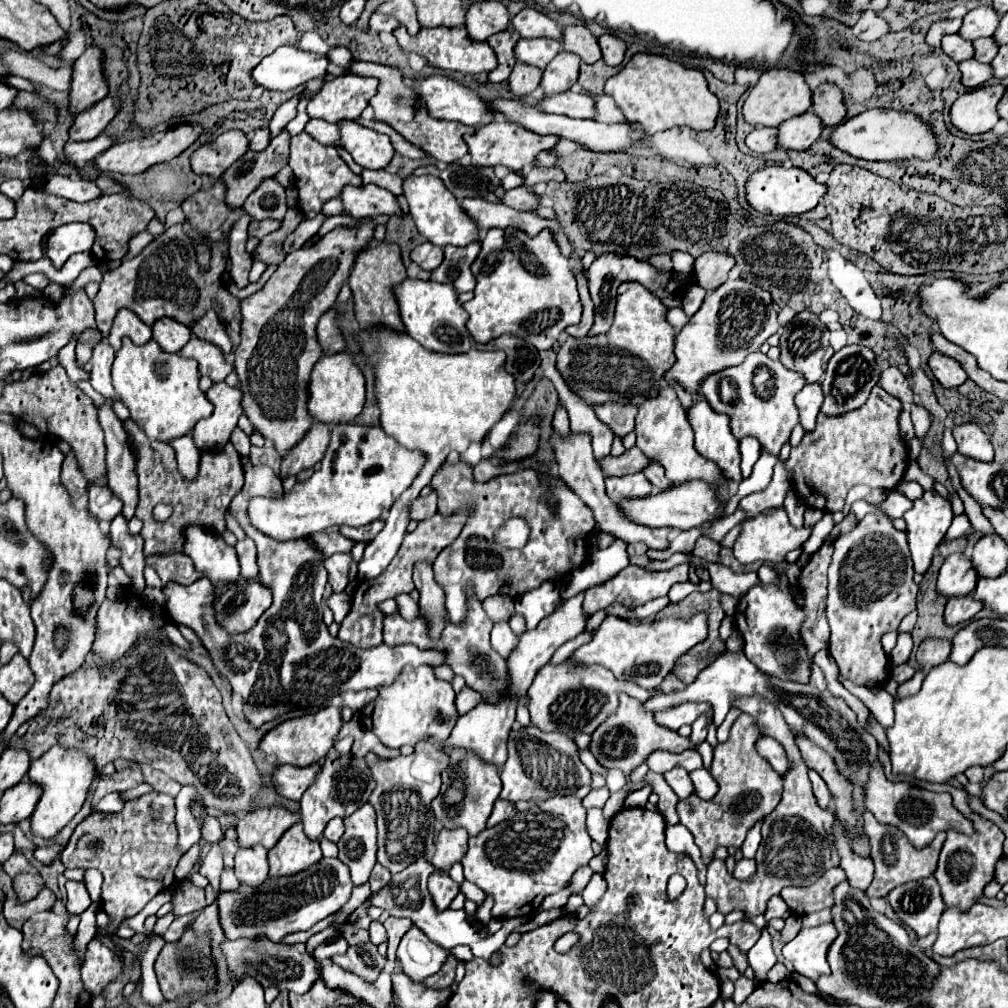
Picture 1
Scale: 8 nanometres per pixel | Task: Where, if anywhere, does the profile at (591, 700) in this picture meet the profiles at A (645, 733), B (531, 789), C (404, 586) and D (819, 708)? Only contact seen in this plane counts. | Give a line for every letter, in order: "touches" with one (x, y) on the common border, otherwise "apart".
A: touches (617, 707)
B: touches (551, 731)
C: apart
D: touches (649, 697)

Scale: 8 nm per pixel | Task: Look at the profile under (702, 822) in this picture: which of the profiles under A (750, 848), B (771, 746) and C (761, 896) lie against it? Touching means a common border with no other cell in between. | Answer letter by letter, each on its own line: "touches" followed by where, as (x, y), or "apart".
A: touches (747, 833)
B: touches (766, 759)
C: touches (778, 802)

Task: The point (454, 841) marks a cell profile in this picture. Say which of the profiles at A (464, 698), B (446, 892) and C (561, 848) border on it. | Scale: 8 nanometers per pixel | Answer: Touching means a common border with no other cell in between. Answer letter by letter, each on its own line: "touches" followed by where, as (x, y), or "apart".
A: apart
B: touches (440, 870)
C: touches (467, 849)

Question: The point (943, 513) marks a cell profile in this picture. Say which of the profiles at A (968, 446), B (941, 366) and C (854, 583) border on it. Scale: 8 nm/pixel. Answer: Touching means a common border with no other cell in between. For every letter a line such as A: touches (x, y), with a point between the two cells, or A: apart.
A: apart
B: apart
C: touches (909, 551)

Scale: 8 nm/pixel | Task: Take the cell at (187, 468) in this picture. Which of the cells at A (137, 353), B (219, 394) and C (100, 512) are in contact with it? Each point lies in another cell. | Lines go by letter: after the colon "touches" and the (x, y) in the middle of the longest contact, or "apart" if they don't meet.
A: touches (180, 436)
B: touches (194, 443)
C: apart

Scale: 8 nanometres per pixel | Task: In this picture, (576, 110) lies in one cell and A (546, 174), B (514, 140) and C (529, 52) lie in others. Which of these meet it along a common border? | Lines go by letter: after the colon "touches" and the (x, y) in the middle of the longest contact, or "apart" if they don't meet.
A: apart
B: apart
C: apart

